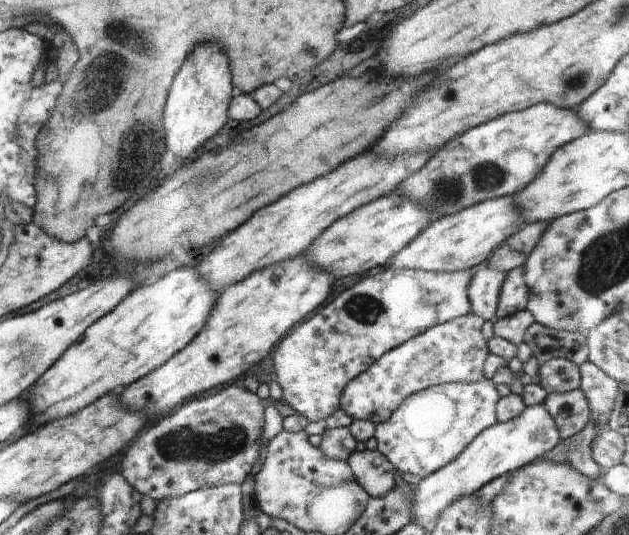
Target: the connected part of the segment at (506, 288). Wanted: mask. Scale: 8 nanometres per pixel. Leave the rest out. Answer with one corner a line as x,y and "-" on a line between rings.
523,267
514,268
505,275
498,296
497,318
505,318
524,311
528,303
528,290

